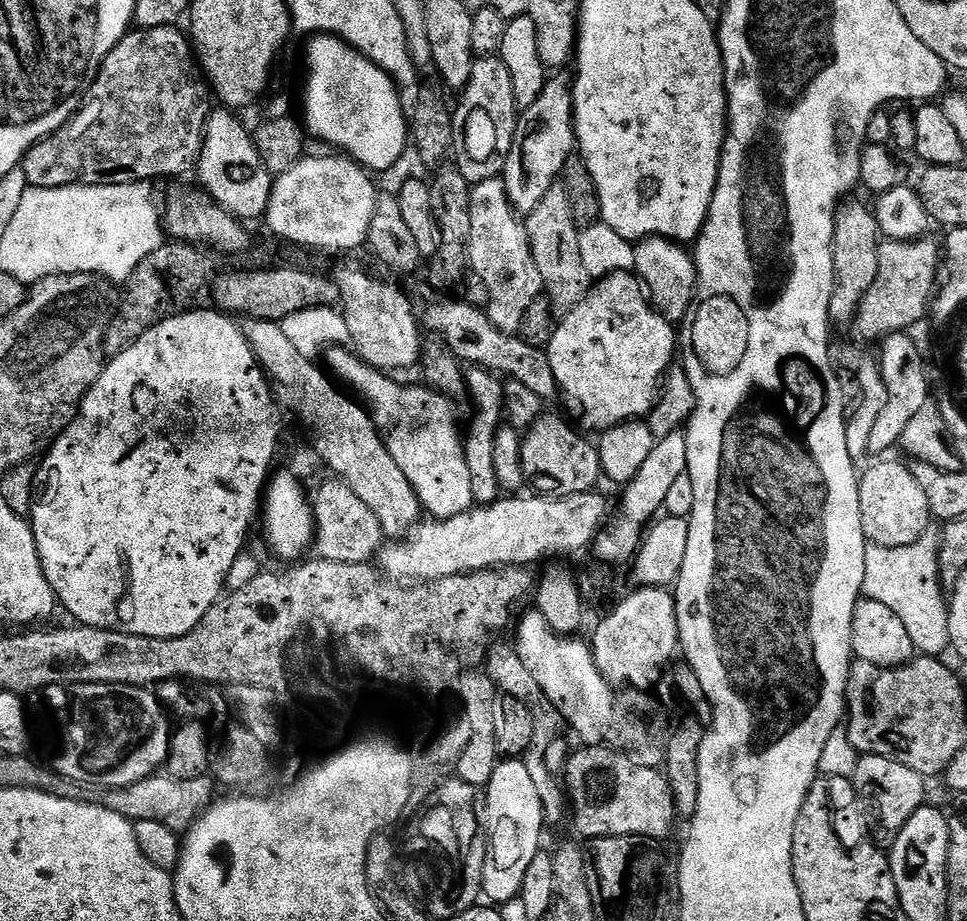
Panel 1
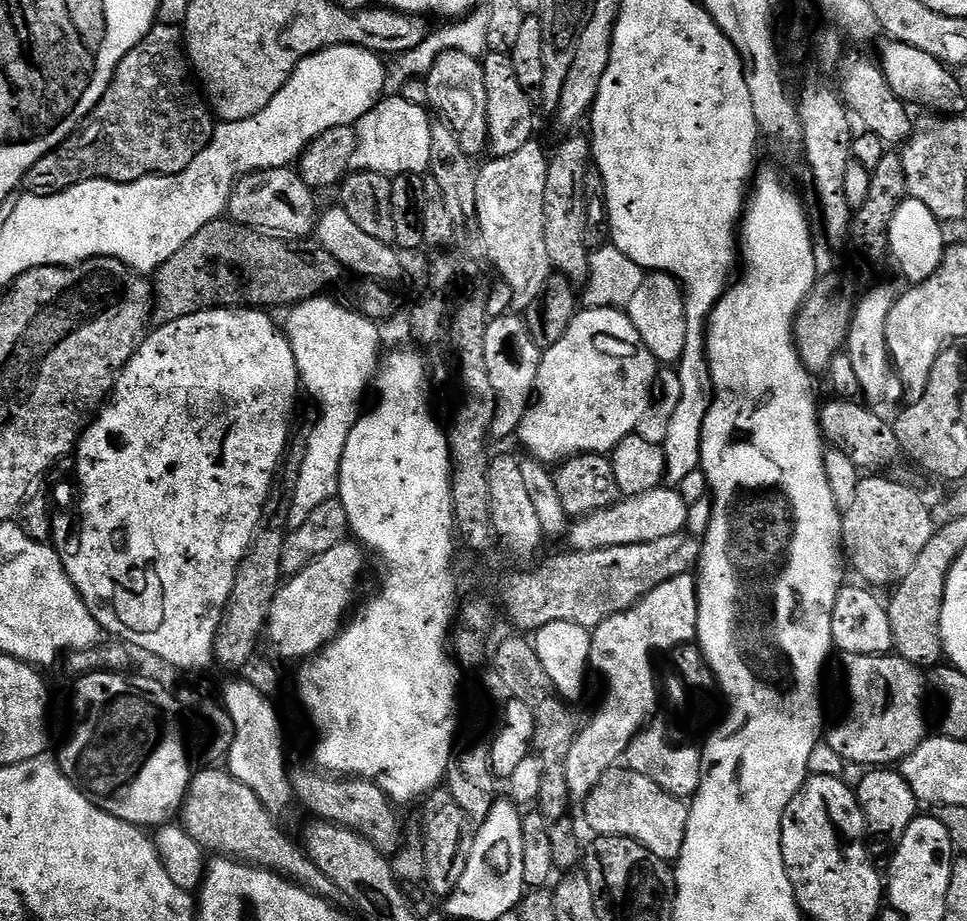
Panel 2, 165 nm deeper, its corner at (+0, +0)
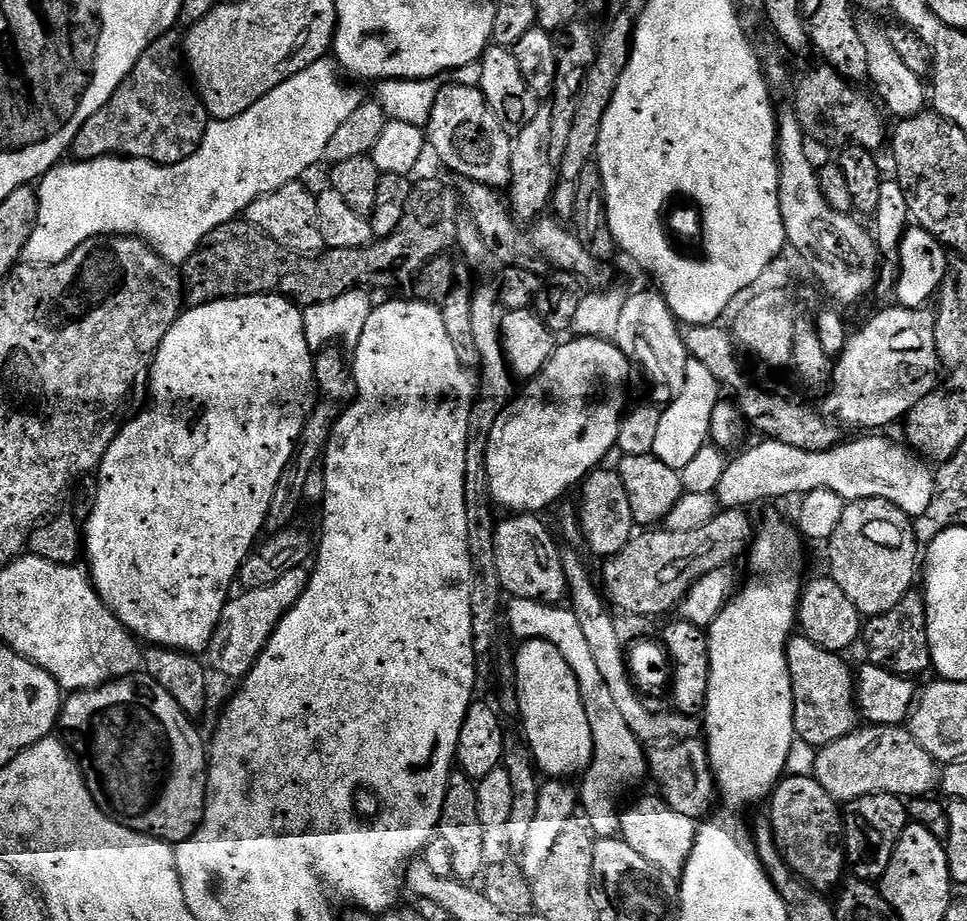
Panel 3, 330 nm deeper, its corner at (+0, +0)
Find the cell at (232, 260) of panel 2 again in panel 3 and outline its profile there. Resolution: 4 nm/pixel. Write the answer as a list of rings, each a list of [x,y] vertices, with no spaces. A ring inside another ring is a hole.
[[[416,180],[412,186],[410,202],[406,202],[406,214],[389,236],[373,239],[372,243],[357,248],[330,248],[319,255],[295,252],[270,238],[243,218],[237,218],[218,226],[194,250],[194,254],[182,265],[184,298],[189,305],[209,304],[215,300],[227,300],[229,296],[284,296],[304,308],[316,303],[330,302],[352,288],[396,288],[403,280],[411,281],[417,272],[456,243],[458,224],[462,220],[462,201],[453,185],[444,180]]]

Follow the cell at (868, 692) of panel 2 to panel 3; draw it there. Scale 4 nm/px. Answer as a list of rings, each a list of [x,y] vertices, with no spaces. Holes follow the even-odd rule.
[[[803,634],[793,635],[788,642],[790,682],[794,690],[794,730],[799,740],[810,742],[817,750],[830,742],[838,742],[838,738],[846,738],[846,734],[858,727],[854,668],[844,659],[841,653],[826,650]]]

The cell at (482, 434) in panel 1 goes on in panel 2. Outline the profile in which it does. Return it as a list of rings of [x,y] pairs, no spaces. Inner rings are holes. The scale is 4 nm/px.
[[[505,314],[489,319],[486,330],[486,366],[490,374],[490,386],[496,391],[496,421],[492,431],[498,437],[515,437],[518,432],[518,421],[530,407],[530,401],[537,391],[537,363],[542,349],[534,342],[528,332],[528,321],[520,314]]]

